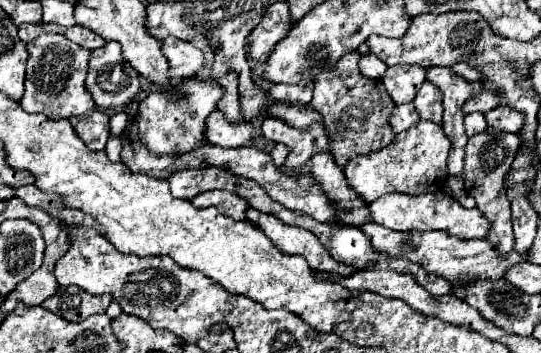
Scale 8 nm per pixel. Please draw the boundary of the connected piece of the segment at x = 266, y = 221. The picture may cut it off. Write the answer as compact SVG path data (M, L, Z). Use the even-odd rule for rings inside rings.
M248 208L248 220L256 222L280 252L304 256L310 268L314 268L316 272L330 272L330 274L340 274L340 276L348 276L356 272L356 268L332 260L328 250L324 250L320 240L308 230L286 226L278 218L270 214L260 214L254 208Z

